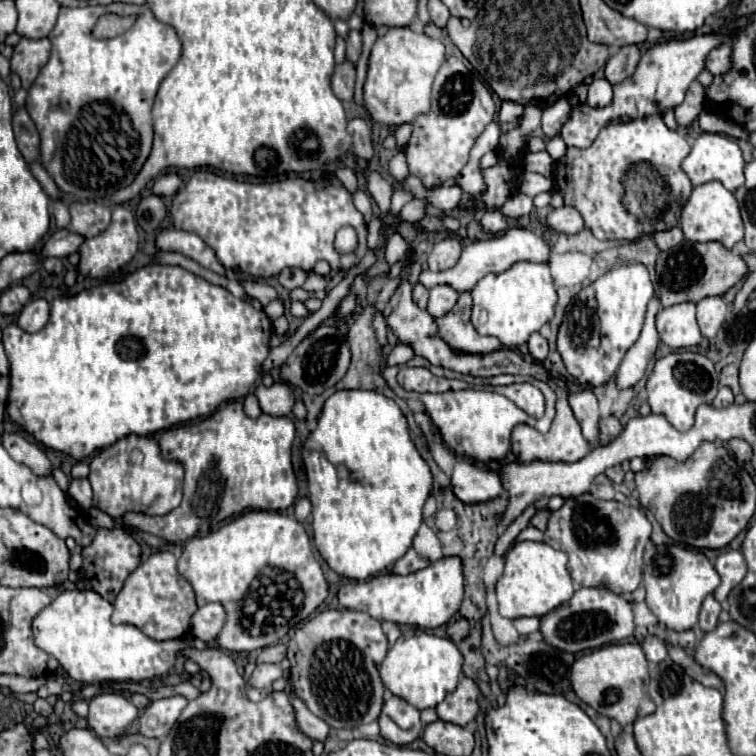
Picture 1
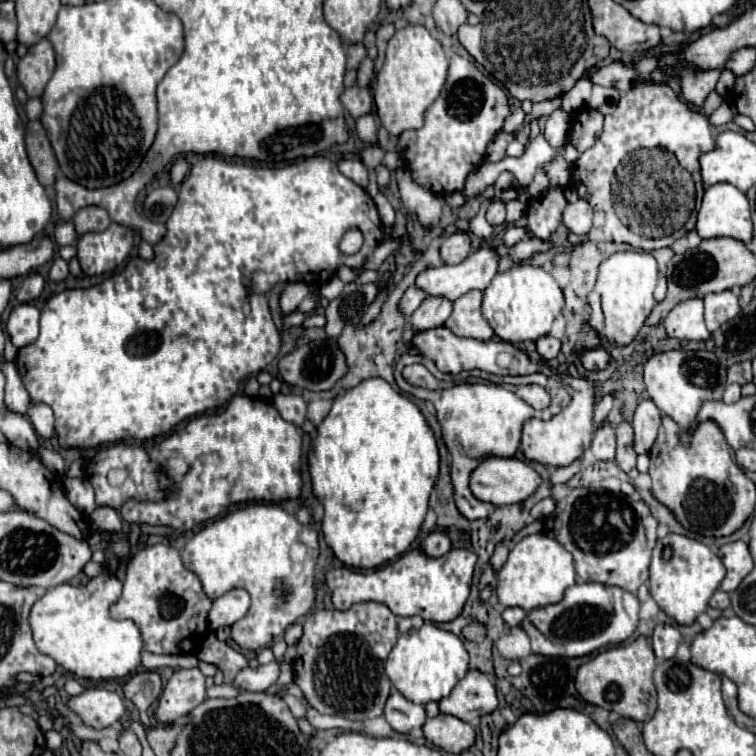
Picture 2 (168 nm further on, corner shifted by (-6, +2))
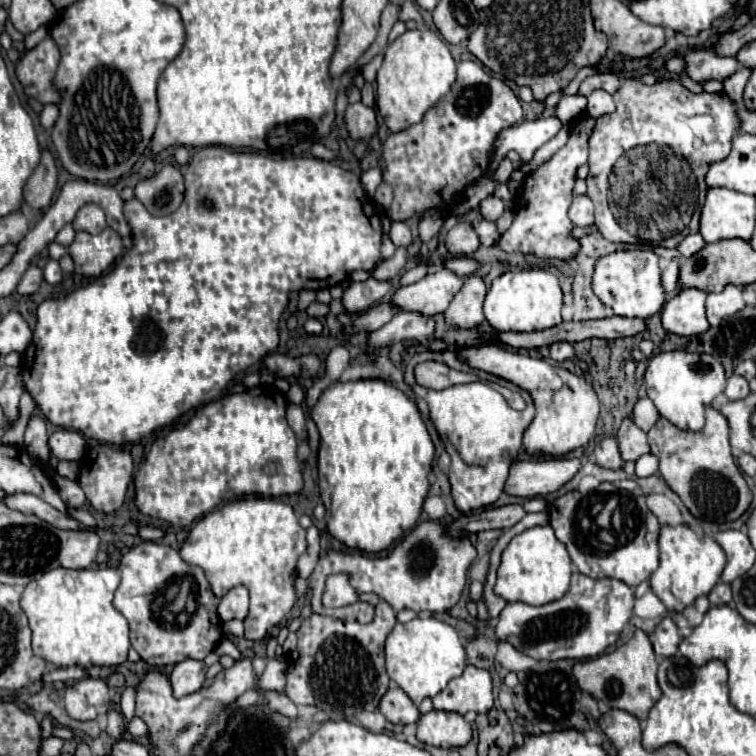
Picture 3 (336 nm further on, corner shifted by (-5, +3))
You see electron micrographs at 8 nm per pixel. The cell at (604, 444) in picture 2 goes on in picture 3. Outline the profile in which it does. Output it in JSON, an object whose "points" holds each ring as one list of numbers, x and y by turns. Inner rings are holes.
{"points":[[604,437,596,447,594,447,594,461,596,465,604,469,622,469,624,459,620,457,618,443,614,437]]}

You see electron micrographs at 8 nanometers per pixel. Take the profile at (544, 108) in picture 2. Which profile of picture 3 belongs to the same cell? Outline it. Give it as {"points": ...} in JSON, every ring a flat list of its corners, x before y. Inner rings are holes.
{"points":[[702,49,702,51,690,51,686,57,686,73,696,81,704,83,708,79,726,79,740,67,736,57,722,57,714,49]]}

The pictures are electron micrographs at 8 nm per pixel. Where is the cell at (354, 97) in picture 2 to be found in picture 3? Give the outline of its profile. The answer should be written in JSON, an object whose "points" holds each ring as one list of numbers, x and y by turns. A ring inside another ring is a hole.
{"points":[[354,103,354,105,348,105,346,107,346,129,350,133,352,139,370,139,378,125,376,125,376,113,374,109,366,107,364,103]]}

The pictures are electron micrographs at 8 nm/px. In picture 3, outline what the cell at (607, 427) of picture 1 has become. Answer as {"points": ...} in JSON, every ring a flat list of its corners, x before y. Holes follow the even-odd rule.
{"points":[[632,419,622,421,616,439,618,439,620,453,622,453,624,461,636,461,640,455,650,453,646,433,640,427,636,427]]}

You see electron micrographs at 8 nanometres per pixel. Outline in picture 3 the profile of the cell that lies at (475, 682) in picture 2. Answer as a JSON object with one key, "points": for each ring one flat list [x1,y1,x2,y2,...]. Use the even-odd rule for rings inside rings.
{"points":[[468,665,464,673,452,679,448,687,442,693,438,693,432,701,434,709,454,711,460,715,466,715,468,711,488,713,494,705,490,673,486,669]]}

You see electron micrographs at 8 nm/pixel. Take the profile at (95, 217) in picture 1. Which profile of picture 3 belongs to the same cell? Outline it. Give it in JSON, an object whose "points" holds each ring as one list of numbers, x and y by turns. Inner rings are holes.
{"points":[[88,203,78,209,72,225,76,231,86,231,86,233,94,235,94,233,100,233,102,229,106,229,106,215,98,205]]}

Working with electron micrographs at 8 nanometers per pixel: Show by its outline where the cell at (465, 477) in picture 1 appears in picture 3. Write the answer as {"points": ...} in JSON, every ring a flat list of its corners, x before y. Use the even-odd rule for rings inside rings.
{"points":[[580,459,516,461,510,467,504,491,516,497,538,497,558,491,582,467]]}

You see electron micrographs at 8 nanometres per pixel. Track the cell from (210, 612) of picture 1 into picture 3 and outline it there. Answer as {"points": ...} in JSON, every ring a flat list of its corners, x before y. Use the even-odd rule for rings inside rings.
{"points":[[240,585,240,587,234,587,230,593,226,593,218,605,218,615,222,621,246,619,246,615,248,615,248,589]]}

